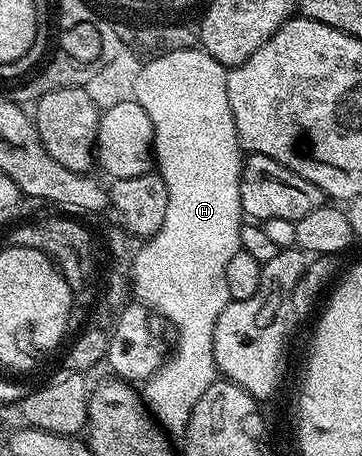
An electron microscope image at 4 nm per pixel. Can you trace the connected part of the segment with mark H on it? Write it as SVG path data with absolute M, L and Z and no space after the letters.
M200 47L163 53L160 57L146 60L145 63L147 65L146 71L137 80L137 95L140 97L138 103L139 107L143 107L143 111L147 111L147 119L151 119L155 169L156 172L161 174L163 183L167 187L167 215L163 215L163 227L159 227L159 231L142 244L145 246L138 253L136 250L132 254L131 293L140 304L149 310L150 314L156 315L158 318L161 316L163 320L170 321L173 324L174 331L177 332L177 350L174 353L172 350L160 371L144 382L143 397L151 410L152 416L159 422L161 429L173 435L174 433L181 435L185 432L185 425L189 421L195 403L199 403L199 395L203 395L203 391L207 391L207 387L211 387L211 383L218 380L219 377L215 355L213 354L213 336L215 335L215 323L219 319L223 307L227 307L230 303L227 279L225 278L227 263L231 263L233 256L241 249L243 214L241 212L241 200L239 199L239 183L241 182L241 166L243 164L243 146L237 140L235 119L231 115L231 107L227 103L226 66L218 63L210 53L205 52Z

